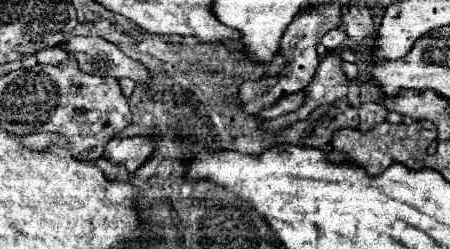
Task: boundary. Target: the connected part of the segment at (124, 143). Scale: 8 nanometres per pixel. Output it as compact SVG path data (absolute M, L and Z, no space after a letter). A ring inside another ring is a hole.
M116 137L104 149L104 159L112 165L122 165L134 173L152 155L152 141L146 137Z

